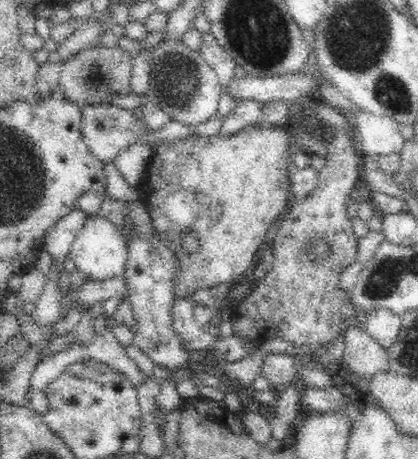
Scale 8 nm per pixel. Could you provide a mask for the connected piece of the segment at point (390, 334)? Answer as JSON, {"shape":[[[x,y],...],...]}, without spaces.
{"shape":[[[382,307],[373,308],[364,312],[364,315],[364,326],[370,336],[374,337],[382,348],[388,350],[398,338],[402,316]]]}

